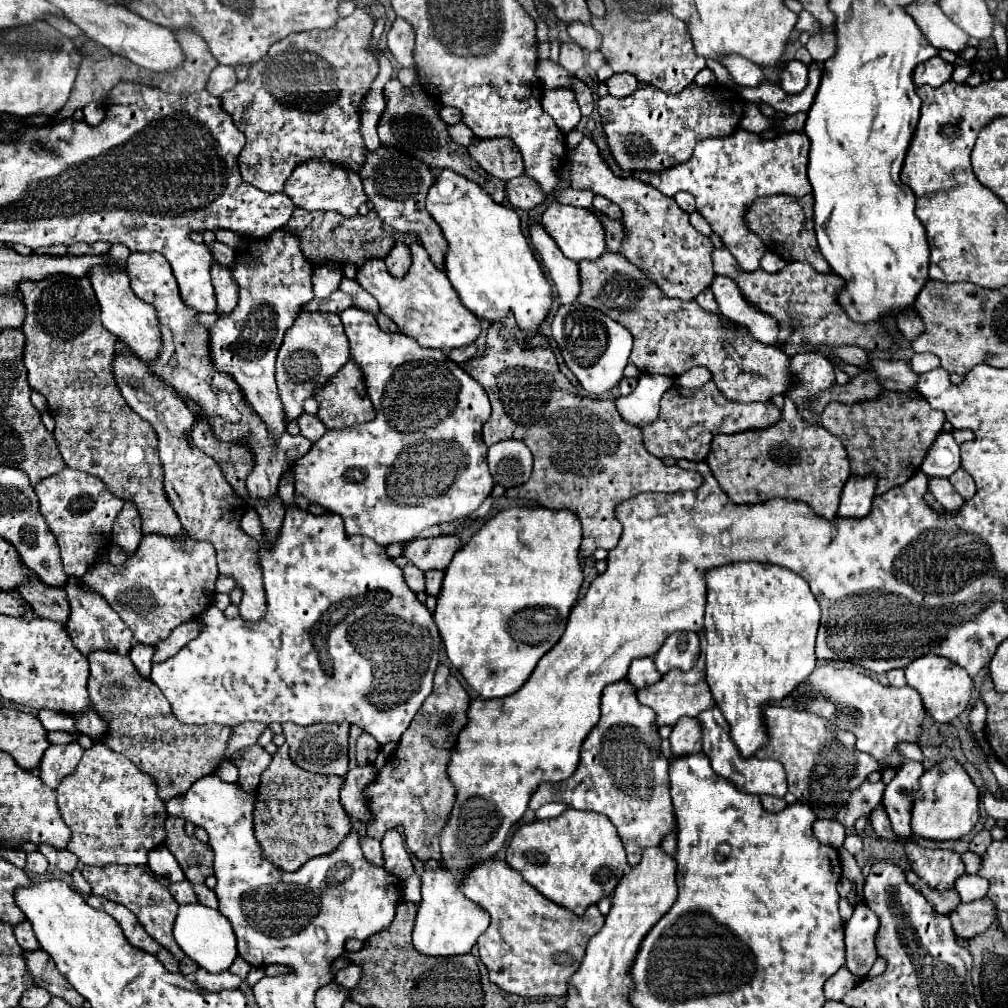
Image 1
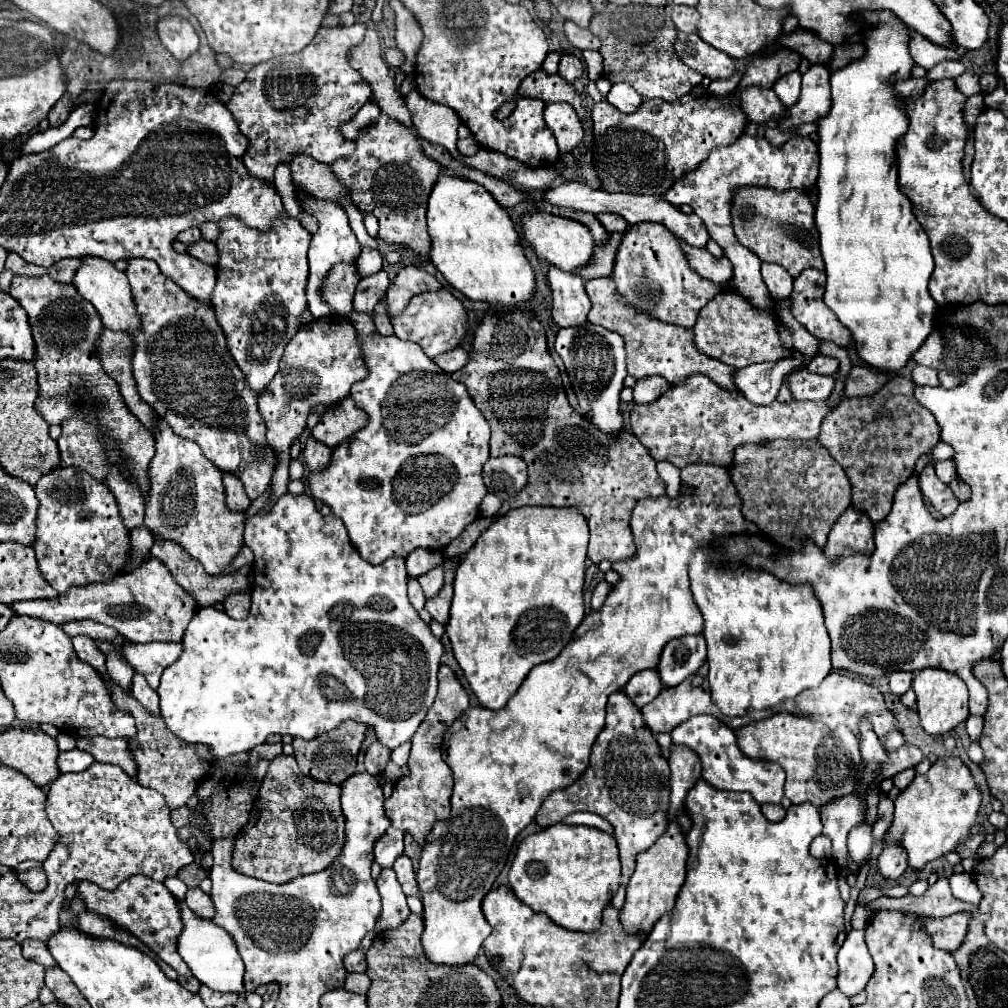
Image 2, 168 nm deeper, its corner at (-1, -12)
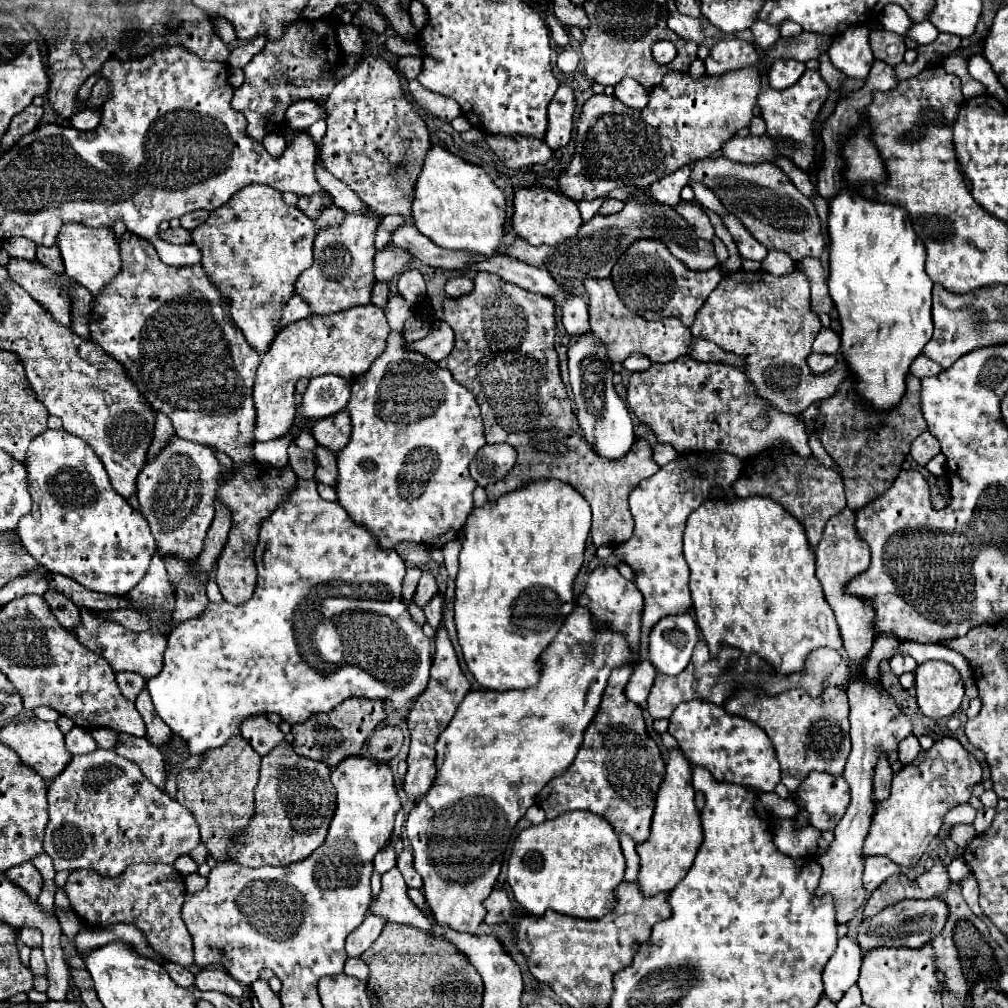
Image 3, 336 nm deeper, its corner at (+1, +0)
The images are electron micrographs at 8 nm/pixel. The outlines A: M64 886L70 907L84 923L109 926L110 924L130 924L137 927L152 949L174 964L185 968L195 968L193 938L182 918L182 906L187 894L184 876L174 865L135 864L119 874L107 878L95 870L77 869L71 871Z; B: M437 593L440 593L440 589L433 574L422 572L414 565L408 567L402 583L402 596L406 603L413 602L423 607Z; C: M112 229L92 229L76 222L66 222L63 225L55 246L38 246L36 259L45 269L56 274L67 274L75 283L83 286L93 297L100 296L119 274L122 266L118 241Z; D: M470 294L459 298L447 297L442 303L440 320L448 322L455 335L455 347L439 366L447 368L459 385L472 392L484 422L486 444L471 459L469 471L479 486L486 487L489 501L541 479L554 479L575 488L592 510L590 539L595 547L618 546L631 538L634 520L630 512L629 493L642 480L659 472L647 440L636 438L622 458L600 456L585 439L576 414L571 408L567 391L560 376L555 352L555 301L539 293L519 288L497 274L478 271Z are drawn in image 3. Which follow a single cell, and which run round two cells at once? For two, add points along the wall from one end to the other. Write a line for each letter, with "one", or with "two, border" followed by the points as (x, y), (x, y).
A: one
B: two, border (422, 572), (419, 576), (412, 601)
C: two, border (56, 245), (63, 262), (64, 273)
D: two, border (486, 443), (508, 443), (516, 451), (517, 455), (513, 468), (486, 487)

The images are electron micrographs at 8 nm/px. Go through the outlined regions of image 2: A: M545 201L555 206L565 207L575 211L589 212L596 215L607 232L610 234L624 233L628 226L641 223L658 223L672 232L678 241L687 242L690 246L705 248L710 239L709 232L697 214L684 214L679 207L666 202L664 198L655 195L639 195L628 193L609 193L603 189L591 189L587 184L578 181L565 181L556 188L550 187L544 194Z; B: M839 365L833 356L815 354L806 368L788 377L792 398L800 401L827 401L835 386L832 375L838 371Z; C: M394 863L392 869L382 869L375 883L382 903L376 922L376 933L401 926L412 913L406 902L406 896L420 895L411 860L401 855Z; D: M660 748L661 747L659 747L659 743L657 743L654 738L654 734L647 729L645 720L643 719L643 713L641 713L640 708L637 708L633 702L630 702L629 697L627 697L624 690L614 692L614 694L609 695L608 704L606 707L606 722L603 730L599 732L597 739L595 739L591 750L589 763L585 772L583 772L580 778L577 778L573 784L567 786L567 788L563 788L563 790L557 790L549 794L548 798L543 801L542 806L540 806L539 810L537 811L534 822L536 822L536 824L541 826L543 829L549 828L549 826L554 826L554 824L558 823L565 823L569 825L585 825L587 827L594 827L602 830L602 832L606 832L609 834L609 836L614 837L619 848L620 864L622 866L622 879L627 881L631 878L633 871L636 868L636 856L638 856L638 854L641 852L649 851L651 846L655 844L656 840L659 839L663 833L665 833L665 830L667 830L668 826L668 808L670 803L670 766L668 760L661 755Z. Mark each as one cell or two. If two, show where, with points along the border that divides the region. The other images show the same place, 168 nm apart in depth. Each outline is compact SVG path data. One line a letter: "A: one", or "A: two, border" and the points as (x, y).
A: two, border (595, 214), (600, 212), (617, 213), (629, 225)
B: two, border (805, 369), (818, 373), (831, 376)
C: two, border (392, 868), (396, 880), (406, 895)
D: two, border (562, 822), (569, 814), (575, 811), (589, 811), (602, 816), (613, 828), (615, 837)

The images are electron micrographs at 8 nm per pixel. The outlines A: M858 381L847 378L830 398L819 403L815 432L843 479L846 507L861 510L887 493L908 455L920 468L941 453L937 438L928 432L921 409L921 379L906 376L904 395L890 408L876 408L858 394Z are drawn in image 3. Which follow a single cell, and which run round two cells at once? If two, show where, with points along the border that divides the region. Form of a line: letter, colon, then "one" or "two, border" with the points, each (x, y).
A: two, border (927, 431), (922, 431), (912, 440), (909, 446), (909, 454)

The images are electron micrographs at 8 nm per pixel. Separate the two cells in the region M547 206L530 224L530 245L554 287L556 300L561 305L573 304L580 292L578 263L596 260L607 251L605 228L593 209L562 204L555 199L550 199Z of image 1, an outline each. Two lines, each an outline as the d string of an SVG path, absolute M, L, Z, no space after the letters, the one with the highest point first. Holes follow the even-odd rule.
M550 199L547 206L541 212L543 227L545 232L556 241L558 248L566 258L577 263L583 260L593 261L607 251L605 228L596 211L562 204L555 199Z
M541 212L530 224L530 245L538 256L561 305L573 304L580 292L578 263L566 258L556 241L545 232Z

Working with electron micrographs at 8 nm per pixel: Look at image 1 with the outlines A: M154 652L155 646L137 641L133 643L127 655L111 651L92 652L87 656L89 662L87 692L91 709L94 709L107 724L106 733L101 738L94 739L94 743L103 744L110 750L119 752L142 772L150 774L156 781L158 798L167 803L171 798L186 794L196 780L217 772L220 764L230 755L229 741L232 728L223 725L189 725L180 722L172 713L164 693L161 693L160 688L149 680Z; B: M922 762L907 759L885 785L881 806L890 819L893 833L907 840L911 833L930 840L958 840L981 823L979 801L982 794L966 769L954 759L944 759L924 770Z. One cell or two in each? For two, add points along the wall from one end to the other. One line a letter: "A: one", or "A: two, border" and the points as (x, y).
A: two, border (127, 654), (135, 669), (148, 677)
B: two, border (925, 770), (919, 778), (919, 788), (913, 794), (910, 813), (910, 829), (912, 832)

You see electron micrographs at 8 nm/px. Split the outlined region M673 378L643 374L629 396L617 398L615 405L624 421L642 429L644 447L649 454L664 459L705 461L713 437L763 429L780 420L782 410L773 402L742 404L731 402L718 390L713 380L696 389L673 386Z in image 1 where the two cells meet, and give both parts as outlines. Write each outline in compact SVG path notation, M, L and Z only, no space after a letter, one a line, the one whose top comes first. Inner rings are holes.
M643 374L636 389L629 396L617 398L615 405L624 421L644 429L653 424L660 415L660 402L666 390L673 385L673 378Z
M713 380L706 382L702 387L696 389L682 388L682 386L673 386L666 390L660 402L660 415L656 422L645 426L642 429L644 447L649 454L664 459L673 458L677 461L680 459L692 462L705 461L708 457L713 437L719 434L737 434L745 430L763 429L772 426L780 420L782 410L773 404L773 402L761 403L754 402L751 404L742 404L740 402L731 402L718 390Z

